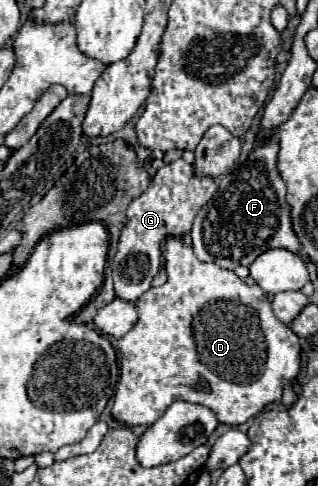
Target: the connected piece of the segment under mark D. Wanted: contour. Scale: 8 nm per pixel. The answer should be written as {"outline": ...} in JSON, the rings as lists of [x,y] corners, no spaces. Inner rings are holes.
{"outline":[[[167,237],[165,239],[165,245],[163,245],[163,259],[165,259],[165,273],[167,273],[167,281],[161,285],[161,287],[151,287],[147,293],[143,293],[139,299],[137,299],[137,313],[139,313],[139,319],[137,323],[133,325],[133,329],[123,335],[117,343],[117,349],[121,353],[121,363],[119,363],[119,383],[117,383],[117,389],[115,389],[115,401],[113,401],[113,409],[111,409],[111,415],[115,421],[119,421],[121,425],[127,425],[127,427],[137,427],[137,425],[153,425],[163,413],[165,409],[173,403],[173,401],[189,401],[189,403],[199,403],[199,405],[205,405],[209,407],[219,423],[227,423],[227,425],[241,425],[245,423],[247,419],[251,419],[253,415],[257,415],[259,411],[265,409],[265,405],[269,403],[275,403],[281,399],[283,395],[283,387],[293,381],[299,371],[301,371],[301,343],[299,343],[299,337],[291,331],[291,327],[283,325],[271,311],[271,301],[267,297],[267,293],[259,287],[259,285],[247,285],[245,281],[241,281],[233,271],[229,269],[223,269],[215,263],[205,263],[205,261],[199,261],[193,253],[193,247],[187,245],[181,237]]]}

